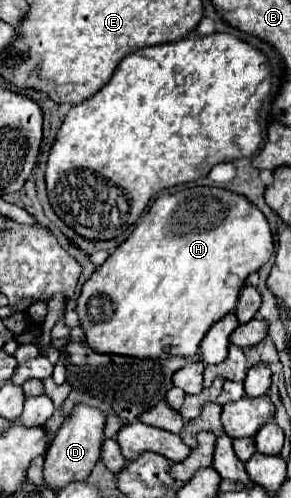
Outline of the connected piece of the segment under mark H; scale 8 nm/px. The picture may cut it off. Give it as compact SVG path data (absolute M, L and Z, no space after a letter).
M201 185L183 189L183 191L171 193L171 195L159 195L153 201L147 215L141 217L135 231L115 249L115 253L111 253L107 257L107 261L89 277L89 281L81 289L81 295L77 299L77 313L79 313L81 327L85 329L87 345L91 345L91 349L95 349L99 353L119 353L119 355L131 355L131 357L141 357L141 359L145 359L145 357L155 359L155 355L161 355L161 353L181 355L181 357L199 355L201 343L203 343L203 337L207 335L207 331L219 319L223 319L227 313L231 313L237 307L239 291L245 287L247 275L257 271L263 263L267 263L269 257L273 255L273 251L275 251L275 247L273 247L271 227L269 227L265 215L245 195L239 195L239 193L221 189L221 187L201 187Z

